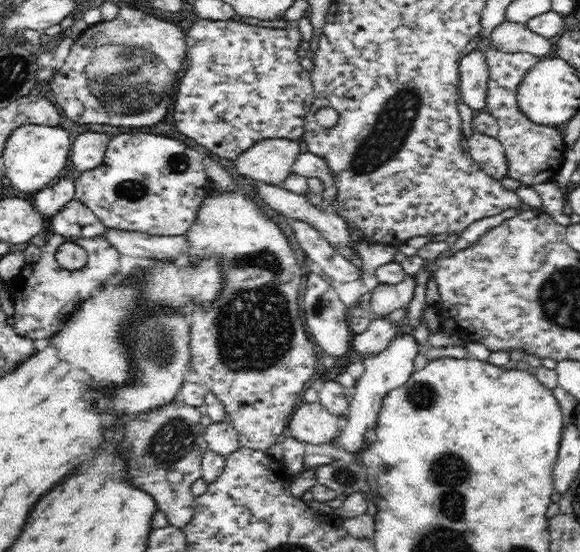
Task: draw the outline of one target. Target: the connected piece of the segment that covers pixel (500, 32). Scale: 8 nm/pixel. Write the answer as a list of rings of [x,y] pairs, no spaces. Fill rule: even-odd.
[[[504,21],[489,34],[490,46],[505,53],[532,53],[548,58],[554,48],[551,39],[532,32],[524,23]]]

